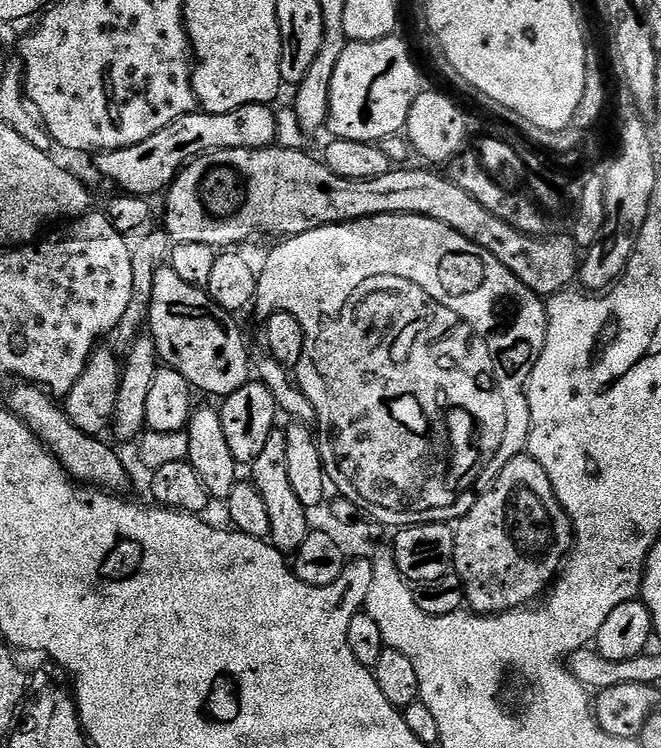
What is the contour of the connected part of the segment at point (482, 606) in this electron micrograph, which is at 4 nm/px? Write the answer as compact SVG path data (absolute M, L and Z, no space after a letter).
M527 454L515 456L506 462L502 474L498 474L492 487L482 493L476 505L458 521L455 529L454 572L464 588L467 607L482 616L494 616L539 601L563 569L574 539L572 520L558 502L546 470L542 470L539 462Z

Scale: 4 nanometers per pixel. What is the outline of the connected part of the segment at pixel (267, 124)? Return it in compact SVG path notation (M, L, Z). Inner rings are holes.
M251 104L226 114L210 114L197 110L187 112L182 118L170 122L170 126L146 138L146 142L138 142L129 148L116 148L112 152L100 152L95 157L96 168L114 187L121 188L121 193L133 198L152 198L155 192L163 193L171 188L176 175L200 156L207 156L210 152L221 152L224 148L270 148L276 143L276 112L269 105Z

